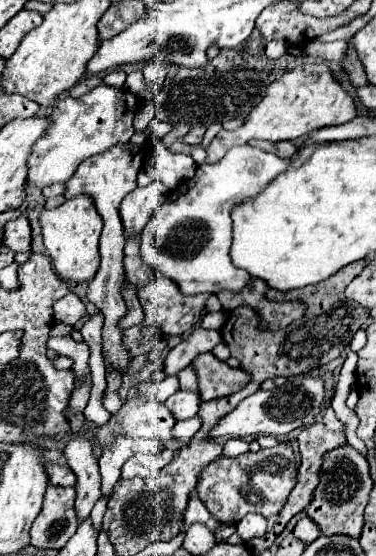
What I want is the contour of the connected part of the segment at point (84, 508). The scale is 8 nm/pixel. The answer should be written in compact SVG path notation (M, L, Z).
M85 381L85 383L81 383L81 387L77 387L75 391L73 391L73 395L71 395L71 401L69 401L69 411L73 411L73 413L69 413L69 423L71 423L71 437L69 437L69 441L67 441L67 447L63 449L63 455L67 457L67 465L73 469L73 473L77 475L77 485L75 485L75 489L77 489L77 501L75 501L75 511L77 511L77 515L81 517L81 519L85 519L89 513L91 513L91 509L93 509L93 505L97 503L97 499L101 497L101 475L99 475L99 467L97 467L97 461L93 459L93 453L91 453L91 441L89 441L89 437L87 435L83 435L83 423L85 423L85 417L83 417L83 409L85 409L85 405L87 405L87 401L89 401L89 391L91 391L91 381Z

